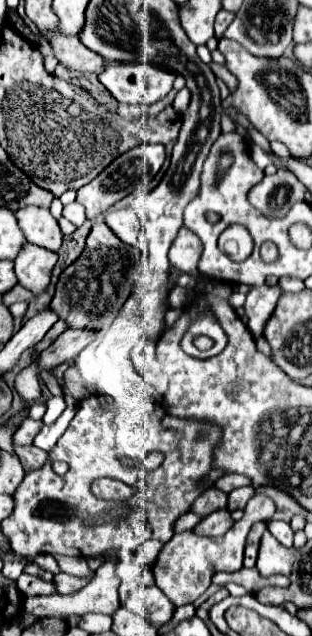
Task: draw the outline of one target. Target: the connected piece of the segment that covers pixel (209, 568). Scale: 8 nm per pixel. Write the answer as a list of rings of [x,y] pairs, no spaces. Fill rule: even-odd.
[[[255,493],[251,501],[245,507],[245,513],[239,521],[231,525],[231,529],[225,535],[219,537],[199,537],[193,531],[185,531],[179,535],[173,535],[173,539],[161,549],[157,563],[153,567],[155,573],[155,585],[169,597],[169,601],[175,607],[193,603],[199,595],[207,591],[211,585],[211,577],[219,571],[239,571],[243,567],[243,549],[245,549],[245,537],[249,533],[251,523],[271,519],[275,513],[275,505],[269,497],[263,493]]]

